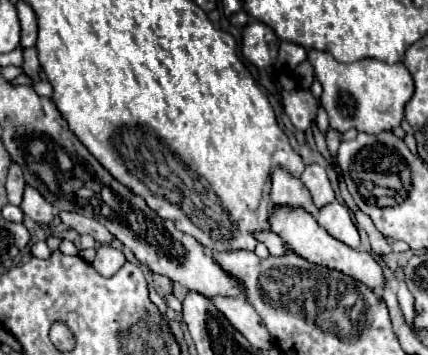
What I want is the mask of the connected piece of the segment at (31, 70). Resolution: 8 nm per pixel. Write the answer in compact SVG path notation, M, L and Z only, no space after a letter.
M31 46L31 48L23 48L23 74L31 76L35 82L39 82L39 72L41 72L41 66L39 66L39 58L37 58L37 48Z

